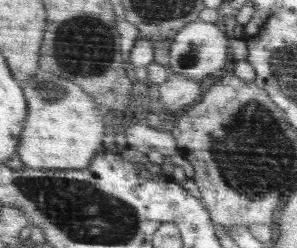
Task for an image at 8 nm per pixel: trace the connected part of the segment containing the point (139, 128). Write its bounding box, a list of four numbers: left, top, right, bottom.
[125,121,178,155]

